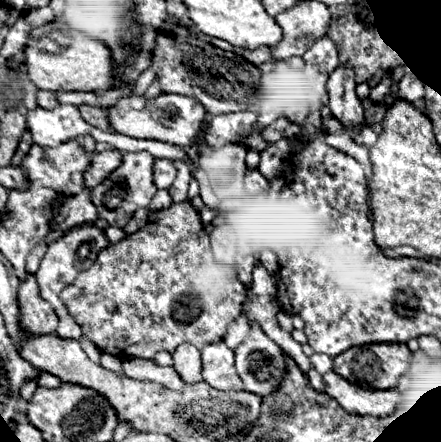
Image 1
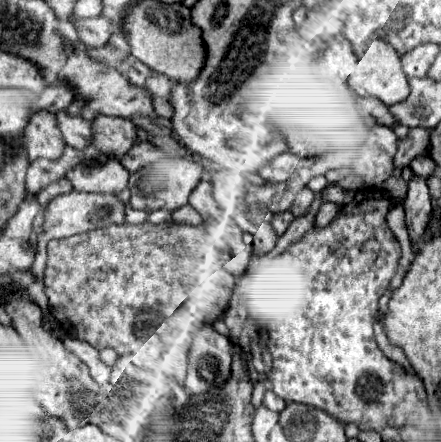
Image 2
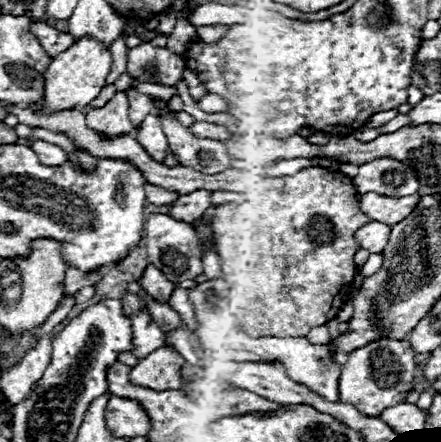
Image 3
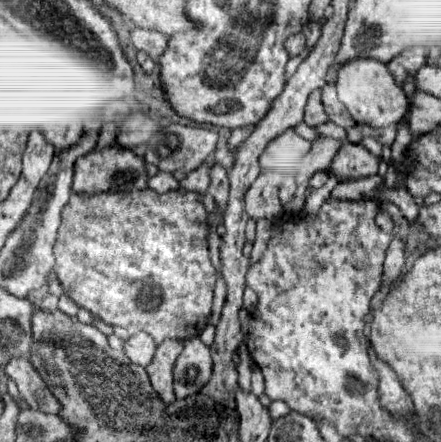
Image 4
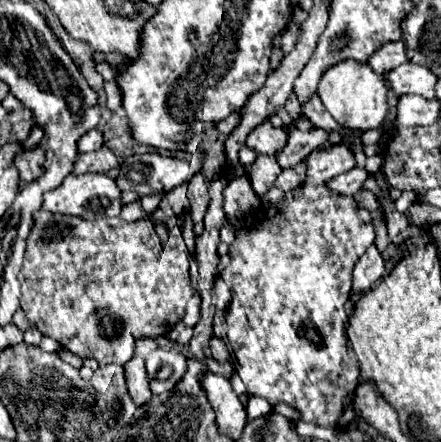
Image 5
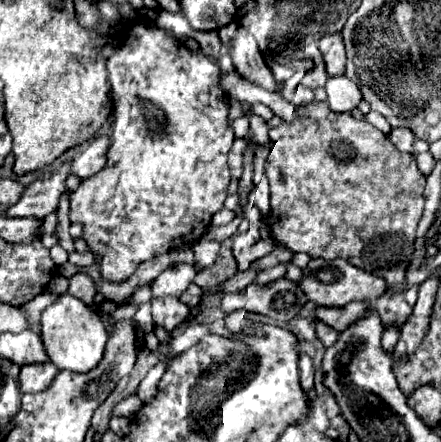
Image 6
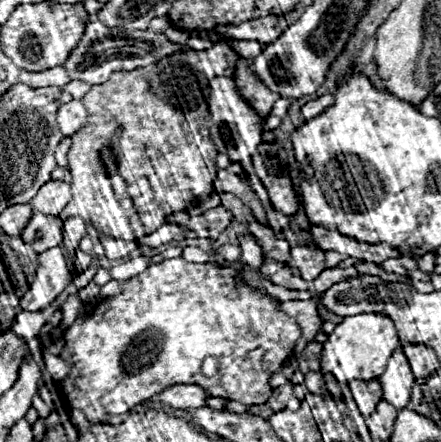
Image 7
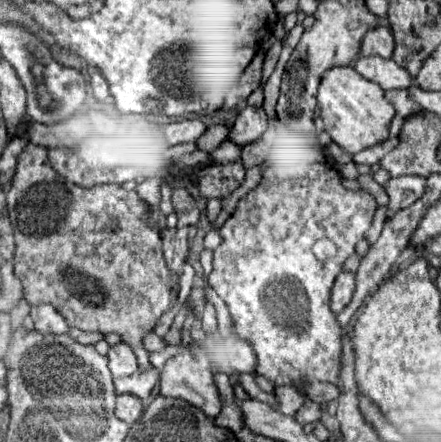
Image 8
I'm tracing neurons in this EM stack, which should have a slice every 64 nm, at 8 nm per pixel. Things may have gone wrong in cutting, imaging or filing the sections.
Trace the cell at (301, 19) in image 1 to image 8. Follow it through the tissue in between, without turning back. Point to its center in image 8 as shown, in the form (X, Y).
(436, 102)

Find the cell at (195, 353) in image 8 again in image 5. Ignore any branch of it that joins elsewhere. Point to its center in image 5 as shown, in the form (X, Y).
(232, 417)

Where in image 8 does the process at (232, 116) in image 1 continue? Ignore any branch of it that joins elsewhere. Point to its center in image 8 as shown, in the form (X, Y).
(253, 122)

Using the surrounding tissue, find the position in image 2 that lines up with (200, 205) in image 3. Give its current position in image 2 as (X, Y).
(207, 218)

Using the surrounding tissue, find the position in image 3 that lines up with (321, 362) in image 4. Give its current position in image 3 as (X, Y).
(359, 53)

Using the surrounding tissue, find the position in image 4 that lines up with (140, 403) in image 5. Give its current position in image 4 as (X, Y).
(163, 409)

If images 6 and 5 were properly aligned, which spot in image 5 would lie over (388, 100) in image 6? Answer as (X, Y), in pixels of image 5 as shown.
(64, 384)

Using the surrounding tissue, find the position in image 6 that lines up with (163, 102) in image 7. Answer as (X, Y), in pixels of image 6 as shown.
(380, 228)

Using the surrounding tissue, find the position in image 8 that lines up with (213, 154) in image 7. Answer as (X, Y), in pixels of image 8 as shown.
(121, 190)

